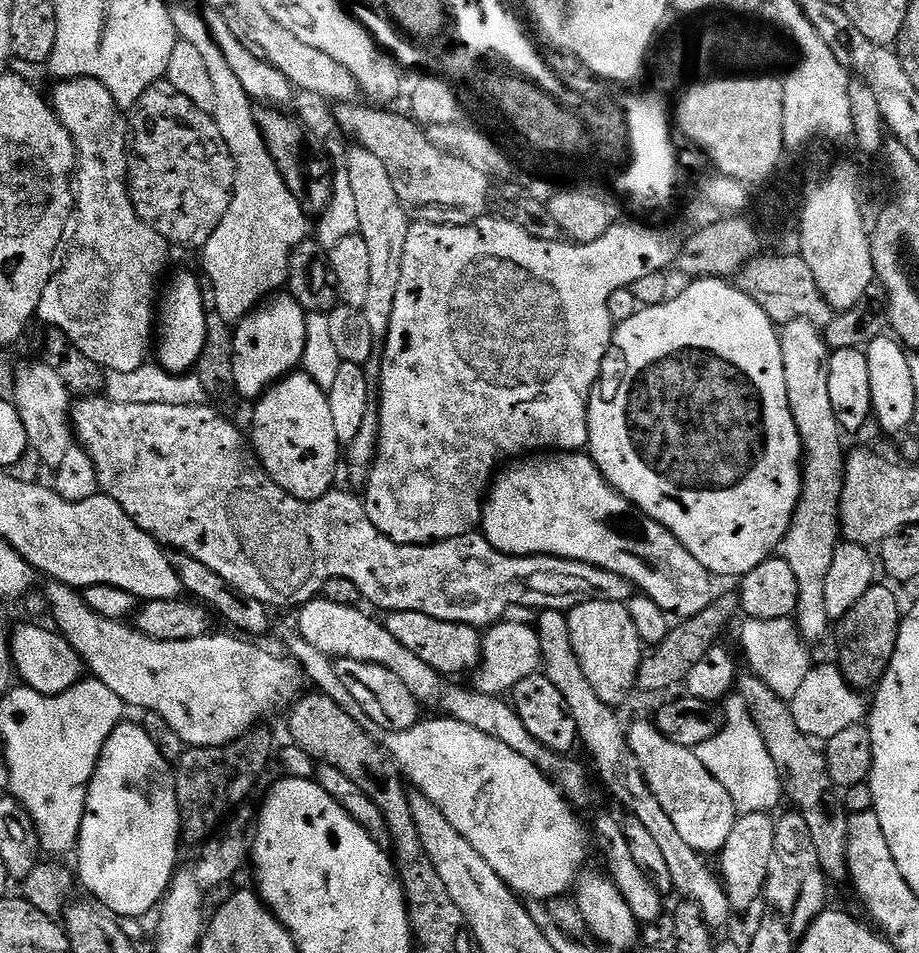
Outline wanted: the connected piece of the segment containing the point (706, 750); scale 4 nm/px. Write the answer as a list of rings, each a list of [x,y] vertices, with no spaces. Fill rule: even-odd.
[[[744,722],[740,732],[727,732],[721,730],[713,734],[709,740],[702,742],[695,748],[698,762],[706,766],[706,770],[722,786],[726,786],[726,794],[734,806],[741,813],[746,812],[766,812],[771,813],[772,807],[776,804],[776,792],[778,796],[778,781],[774,762],[766,750],[762,736],[750,722]]]

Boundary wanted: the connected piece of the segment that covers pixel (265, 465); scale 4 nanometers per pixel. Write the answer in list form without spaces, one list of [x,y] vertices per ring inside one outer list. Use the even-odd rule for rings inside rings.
[[[289,374],[259,397],[254,407],[250,444],[264,473],[300,500],[317,500],[333,491],[332,479],[336,476],[336,459],[342,456],[342,444],[336,438],[327,391],[306,375]]]

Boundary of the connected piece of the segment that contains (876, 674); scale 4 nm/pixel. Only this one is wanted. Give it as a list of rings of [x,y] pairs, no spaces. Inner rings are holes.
[[[880,582],[873,583],[868,588],[862,598],[858,598],[858,602],[854,602],[854,606],[850,606],[850,610],[845,616],[839,617],[834,624],[834,632],[836,628],[836,656],[838,659],[838,667],[841,674],[845,678],[845,682],[851,685],[853,689],[868,690],[875,689],[879,684],[884,671],[888,668],[890,658],[894,654],[894,646],[898,638],[898,630],[900,629],[900,621],[902,619],[902,608],[896,605],[896,596],[888,588],[883,588]]]

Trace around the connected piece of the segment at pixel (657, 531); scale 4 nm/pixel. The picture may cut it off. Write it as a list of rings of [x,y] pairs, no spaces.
[[[552,450],[547,454],[532,454],[517,459],[508,466],[505,472],[500,470],[495,473],[482,504],[479,527],[490,546],[511,556],[557,556],[590,562],[592,566],[610,570],[610,574],[618,574],[630,582],[637,593],[653,600],[672,618],[702,614],[702,610],[713,603],[713,581],[698,558],[694,558],[694,554],[690,554],[686,546],[682,546],[682,542],[670,534],[670,530],[633,508],[632,503],[605,480],[589,455],[580,450]]]

